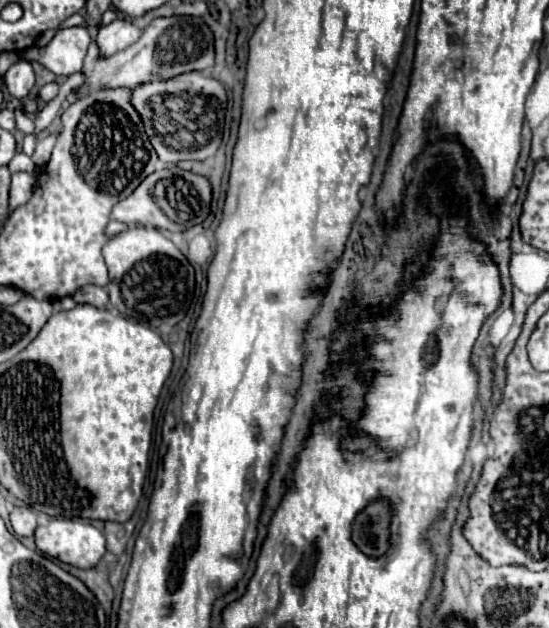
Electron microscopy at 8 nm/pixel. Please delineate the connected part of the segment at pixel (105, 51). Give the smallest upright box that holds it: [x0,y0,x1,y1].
[95,19,141,59]

